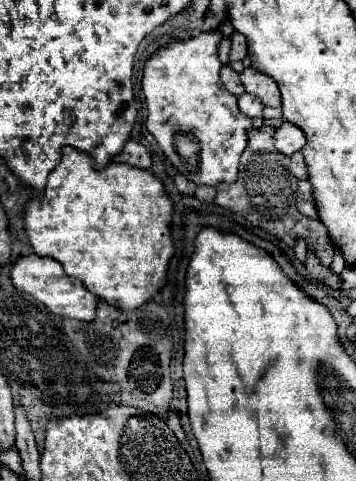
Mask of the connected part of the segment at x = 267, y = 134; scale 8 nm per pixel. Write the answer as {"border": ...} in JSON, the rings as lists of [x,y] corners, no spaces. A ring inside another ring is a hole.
{"border":[[[263,126],[259,130],[249,130],[249,144],[241,156],[241,164],[239,164],[239,178],[235,184],[219,184],[217,186],[217,198],[215,204],[221,208],[227,208],[239,216],[243,216],[249,224],[265,230],[267,234],[277,236],[279,240],[283,240],[287,246],[295,246],[295,240],[303,238],[307,242],[309,248],[317,248],[317,256],[323,262],[323,266],[329,266],[333,260],[333,246],[327,240],[327,230],[323,228],[323,224],[315,218],[307,218],[303,214],[299,214],[295,200],[297,200],[297,178],[289,172],[289,158],[281,152],[275,150],[273,146],[273,130],[271,126]]]}

